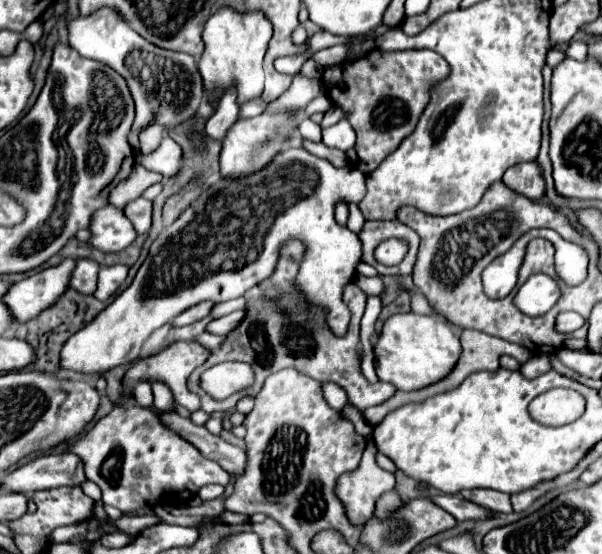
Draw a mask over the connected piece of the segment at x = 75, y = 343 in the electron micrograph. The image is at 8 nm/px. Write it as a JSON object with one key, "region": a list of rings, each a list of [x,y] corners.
{"region":[[[302,148],[280,152],[270,166],[252,176],[240,180],[218,180],[218,184],[212,188],[202,190],[196,202],[192,202],[190,208],[170,228],[164,228],[164,232],[152,242],[148,258],[140,266],[134,282],[122,294],[118,294],[114,302],[106,306],[96,320],[92,320],[92,324],[86,324],[80,332],[70,336],[60,354],[60,368],[76,370],[78,374],[104,374],[110,368],[134,362],[140,356],[140,348],[146,338],[160,326],[172,322],[174,316],[186,308],[202,300],[224,302],[240,298],[246,290],[270,278],[278,262],[280,244],[292,236],[306,244],[306,254],[294,280],[296,292],[308,306],[324,310],[326,324],[336,336],[346,336],[350,312],[342,302],[342,292],[344,286],[354,280],[356,266],[362,262],[362,252],[360,238],[334,220],[334,208],[338,202],[358,204],[364,194],[364,174],[358,168],[336,168],[324,158],[316,158]]]}

